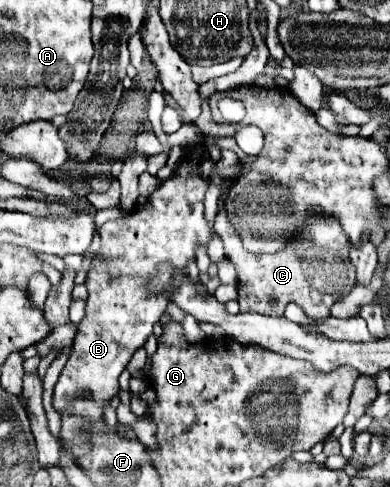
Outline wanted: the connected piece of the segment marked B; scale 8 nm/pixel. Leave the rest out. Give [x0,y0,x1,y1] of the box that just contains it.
[53,148,211,456]

